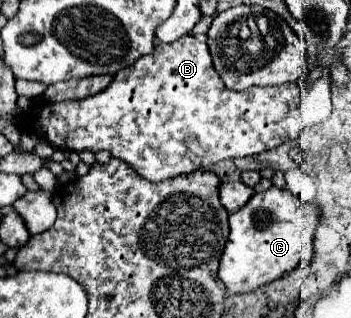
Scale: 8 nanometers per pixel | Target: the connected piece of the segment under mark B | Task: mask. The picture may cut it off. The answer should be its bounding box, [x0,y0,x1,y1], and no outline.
[18,34,330,182]

